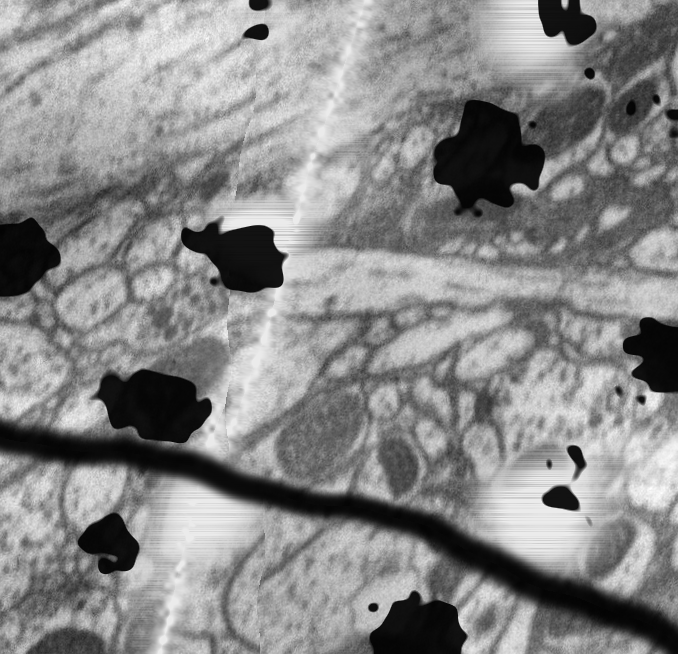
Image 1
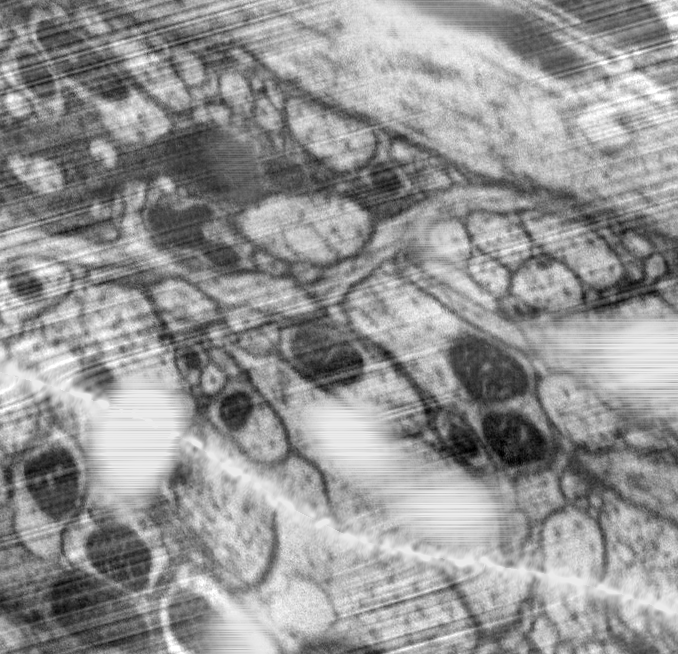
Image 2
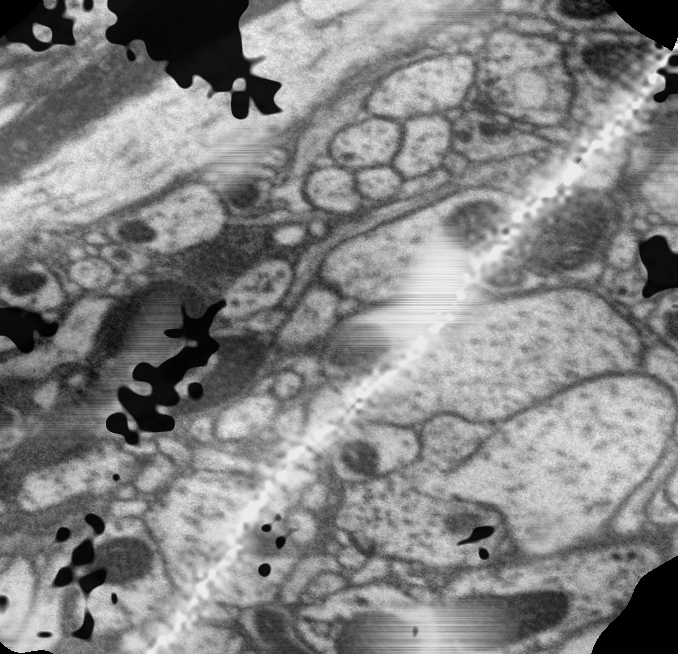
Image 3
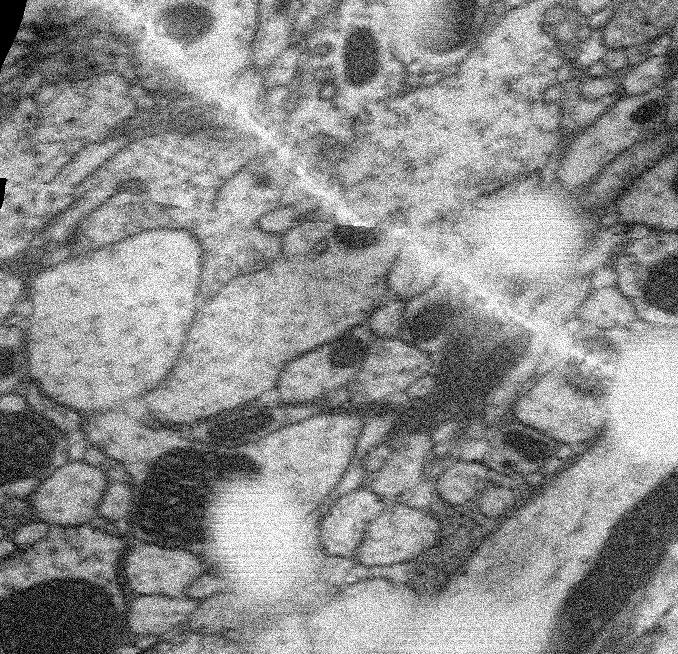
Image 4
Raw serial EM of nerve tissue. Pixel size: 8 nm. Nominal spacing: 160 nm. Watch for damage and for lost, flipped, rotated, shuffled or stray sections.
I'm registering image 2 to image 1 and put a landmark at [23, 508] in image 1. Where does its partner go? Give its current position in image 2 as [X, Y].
[654, 561]

